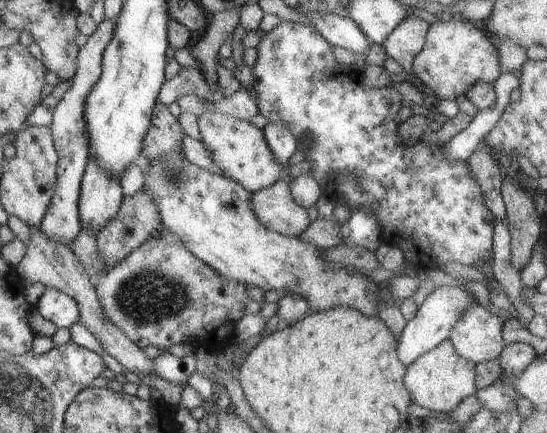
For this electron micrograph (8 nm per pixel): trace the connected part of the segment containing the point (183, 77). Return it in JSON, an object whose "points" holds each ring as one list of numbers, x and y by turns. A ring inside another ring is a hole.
{"points":[[180,67,178,72,165,79,157,94,157,102,168,106,179,97,194,94,205,101,215,100,202,73,194,67]]}

